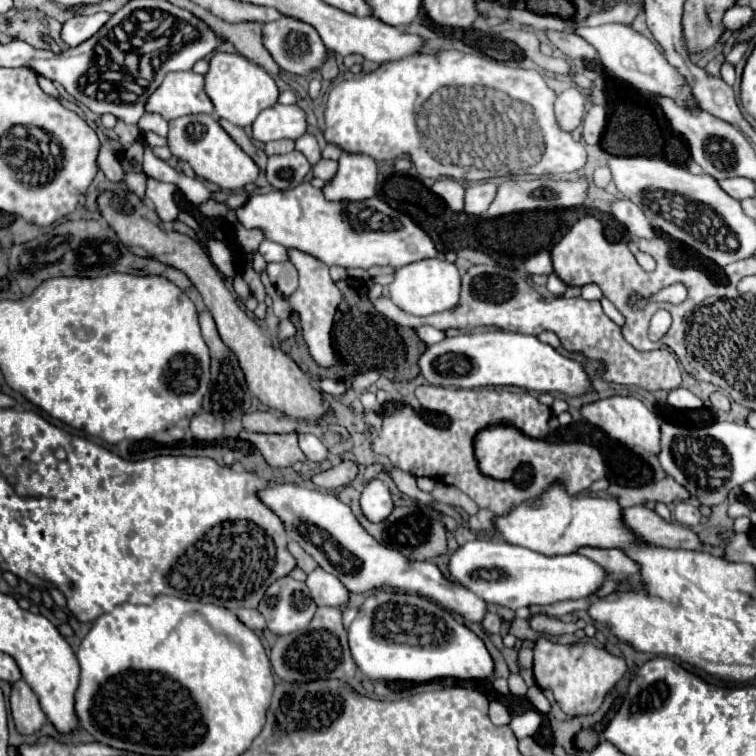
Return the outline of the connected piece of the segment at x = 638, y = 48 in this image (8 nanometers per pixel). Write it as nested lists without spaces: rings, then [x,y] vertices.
[[[588,18],[584,26],[577,28],[576,34],[582,36],[586,42],[590,42],[596,48],[600,62],[614,76],[632,84],[640,92],[650,94],[650,96],[672,98],[682,108],[696,108],[698,106],[694,92],[692,92],[690,84],[684,80],[684,76],[680,76],[680,72],[664,58],[664,54],[656,48],[656,44],[652,40],[648,40],[646,36],[636,32],[634,28],[630,28],[626,24],[592,24]]]

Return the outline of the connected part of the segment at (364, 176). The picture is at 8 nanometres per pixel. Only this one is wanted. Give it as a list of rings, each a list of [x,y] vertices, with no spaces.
[[[342,154],[336,176],[326,184],[328,200],[368,200],[376,196],[376,162],[362,154]]]

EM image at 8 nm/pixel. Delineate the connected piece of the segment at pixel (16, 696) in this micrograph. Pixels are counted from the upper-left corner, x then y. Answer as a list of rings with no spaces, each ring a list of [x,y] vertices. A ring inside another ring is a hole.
[[[22,678],[16,680],[16,684],[12,684],[10,708],[14,724],[22,734],[32,734],[46,722],[46,714],[40,708],[38,696]]]

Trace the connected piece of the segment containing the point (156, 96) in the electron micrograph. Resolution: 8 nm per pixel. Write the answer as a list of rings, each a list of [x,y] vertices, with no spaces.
[[[170,72],[160,88],[150,96],[146,104],[146,112],[158,112],[162,114],[167,121],[180,118],[181,116],[200,114],[212,114],[214,104],[210,102],[208,94],[204,92],[204,76],[194,74],[194,72]]]

